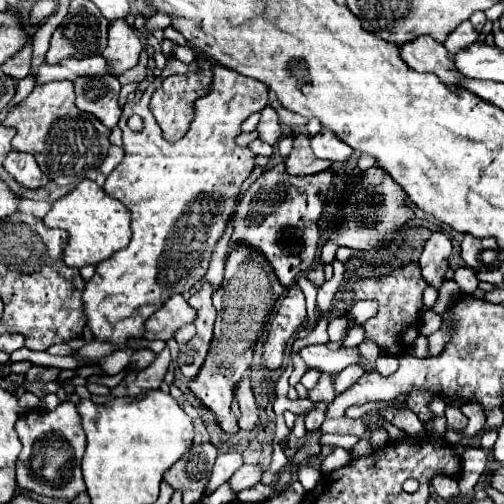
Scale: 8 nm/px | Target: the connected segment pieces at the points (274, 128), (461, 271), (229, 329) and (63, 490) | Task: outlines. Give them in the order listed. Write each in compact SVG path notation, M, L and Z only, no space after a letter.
M267 106L263 112L261 112L261 122L257 126L257 132L259 132L259 138L267 144L277 144L277 140L283 136L283 130L281 130L281 124L279 124L279 116L277 112Z
M457 268L453 280L459 284L463 294L473 294L477 290L477 284L479 284L477 274L473 270L469 270L469 268Z
M235 246L231 256L225 262L225 274L233 274L215 294L213 306L217 308L217 320L213 330L213 342L209 346L209 354L187 388L197 396L197 400L215 414L217 424L225 434L237 434L237 416L231 412L231 402L235 398L233 390L243 374L253 366L253 348L259 340L265 324L271 318L271 308L275 300L283 294L283 286L273 274L269 262L249 246Z
M63 402L55 410L29 410L23 412L15 424L23 450L17 460L17 486L49 498L73 500L85 490L81 476L81 458L85 454L85 432L75 404Z

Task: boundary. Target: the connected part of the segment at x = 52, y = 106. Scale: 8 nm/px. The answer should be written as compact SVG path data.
M47 82L35 86L33 92L15 108L9 110L1 122L7 128L15 128L13 150L29 152L35 156L41 172L59 186L77 184L99 170L109 150L109 130L91 114L83 114L75 106L73 82Z

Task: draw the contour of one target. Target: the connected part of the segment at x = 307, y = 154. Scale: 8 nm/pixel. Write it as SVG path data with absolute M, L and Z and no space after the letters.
M299 134L293 140L293 152L289 154L285 166L287 166L287 172L293 176L311 176L311 174L329 170L331 162L315 158L315 154L309 146L309 136Z

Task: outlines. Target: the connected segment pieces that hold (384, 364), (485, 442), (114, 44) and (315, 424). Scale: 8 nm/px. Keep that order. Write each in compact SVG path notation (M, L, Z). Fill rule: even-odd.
M381 354L381 356L379 356L379 360L377 360L377 370L379 370L381 376L391 376L397 368L399 368L397 358L387 356L387 354Z
M485 430L485 434L481 436L481 450L483 450L485 456L491 454L491 448L495 444L495 440L497 440L497 430Z
M117 20L109 26L109 44L101 56L107 60L109 74L121 76L125 70L137 66L141 50L143 44L137 32L125 20Z
M315 402L313 408L305 414L305 430L307 432L321 428L325 414L327 414L327 406L329 406L329 402Z

